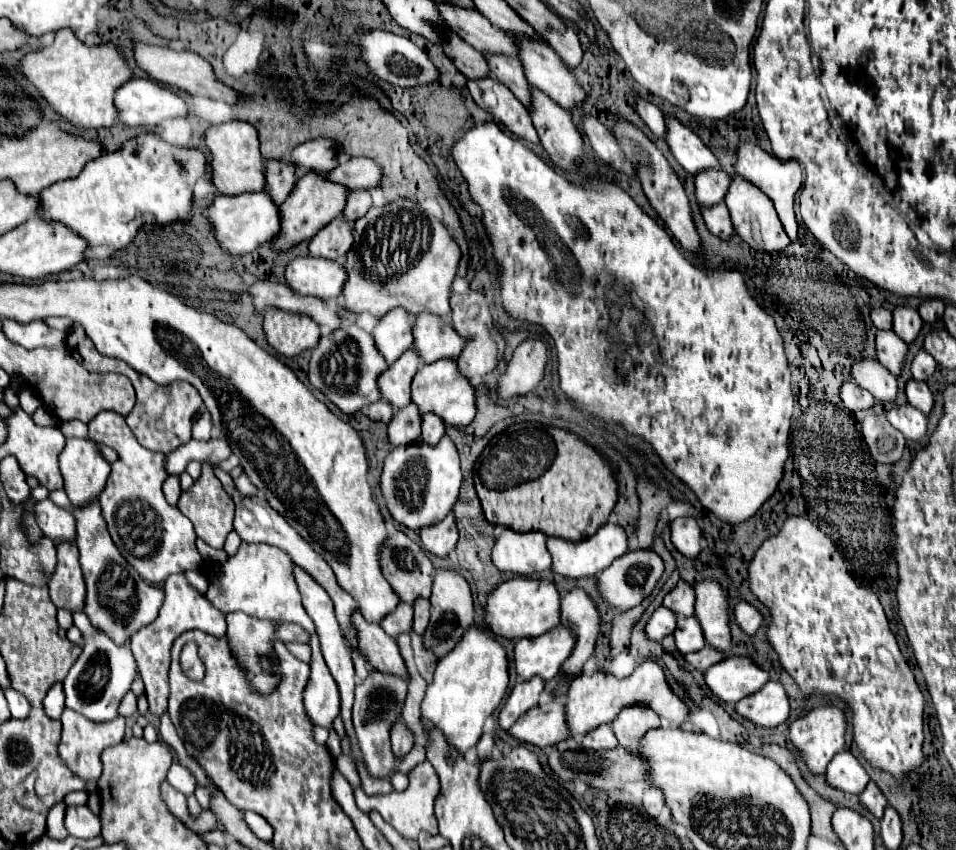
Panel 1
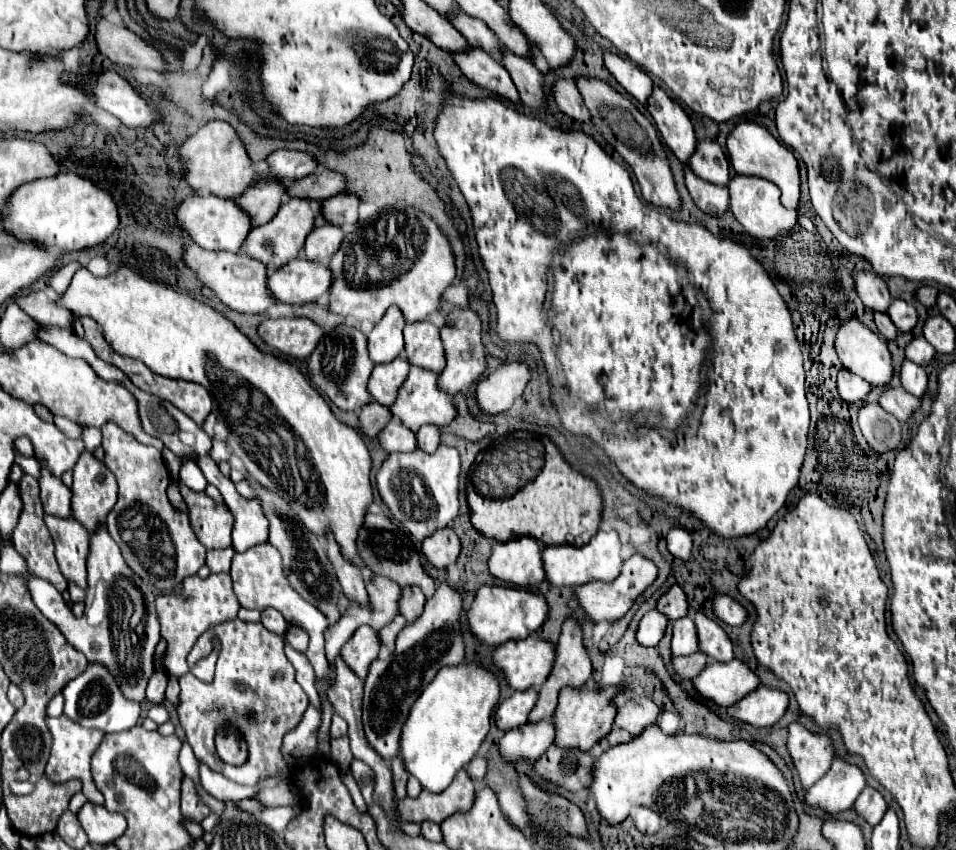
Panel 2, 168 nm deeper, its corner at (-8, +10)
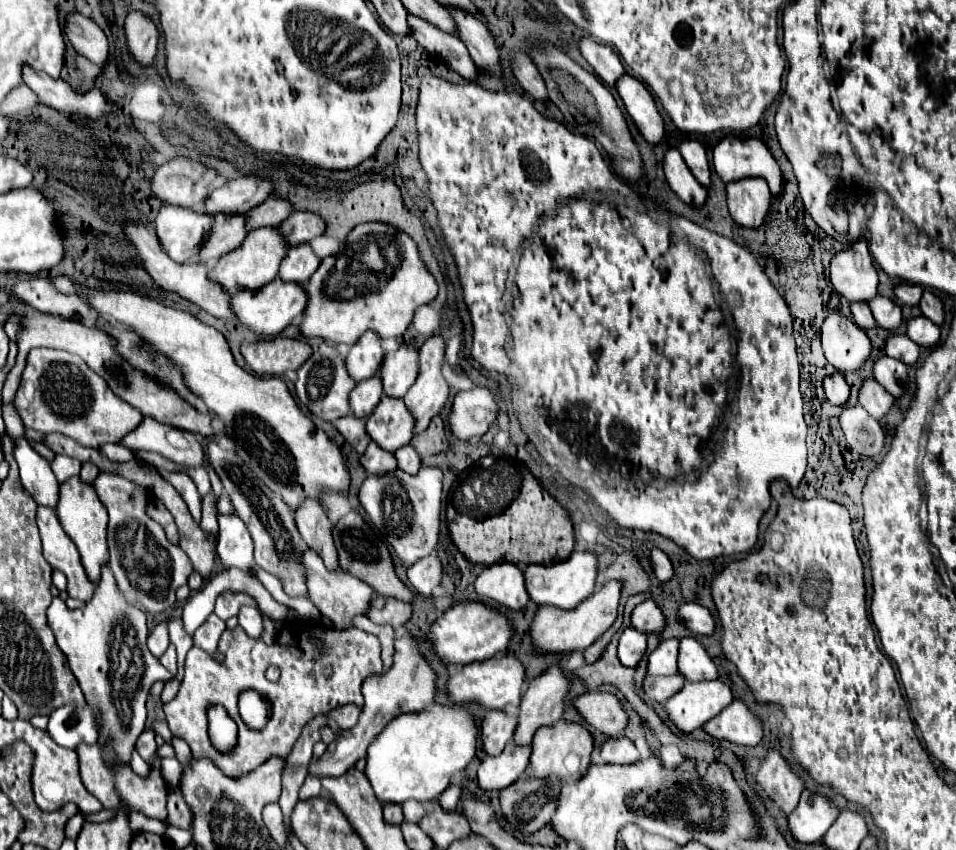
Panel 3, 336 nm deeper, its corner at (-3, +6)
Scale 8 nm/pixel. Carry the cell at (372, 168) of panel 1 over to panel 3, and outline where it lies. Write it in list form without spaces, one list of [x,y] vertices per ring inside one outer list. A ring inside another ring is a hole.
[[[272,196],[248,212],[246,228],[248,230],[254,230],[258,226],[274,228],[274,226],[278,226],[278,222],[284,222],[292,210],[294,210],[294,206],[290,200]]]

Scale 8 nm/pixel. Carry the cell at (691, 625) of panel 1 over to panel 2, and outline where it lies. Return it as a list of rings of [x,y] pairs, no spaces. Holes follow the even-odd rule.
[[[689,616],[673,622],[673,640],[671,640],[671,654],[673,656],[687,656],[697,652],[695,646],[695,626]]]

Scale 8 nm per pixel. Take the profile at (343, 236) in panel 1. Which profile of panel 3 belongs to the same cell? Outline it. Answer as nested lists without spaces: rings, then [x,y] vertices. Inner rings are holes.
[[[310,244],[290,246],[286,258],[282,260],[278,276],[286,282],[304,284],[314,274],[314,270],[318,270],[320,262],[322,262],[322,258],[316,256],[316,252],[312,250]]]

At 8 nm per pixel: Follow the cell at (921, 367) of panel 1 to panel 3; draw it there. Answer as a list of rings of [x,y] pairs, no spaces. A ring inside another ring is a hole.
[[[890,336],[886,340],[886,354],[904,362],[904,364],[914,364],[920,356],[920,346],[912,342],[908,336]]]

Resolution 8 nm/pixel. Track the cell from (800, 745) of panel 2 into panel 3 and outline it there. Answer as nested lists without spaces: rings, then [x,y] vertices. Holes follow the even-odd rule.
[[[780,750],[768,752],[758,768],[756,780],[786,816],[798,806],[800,794],[804,792],[804,780],[790,768]]]

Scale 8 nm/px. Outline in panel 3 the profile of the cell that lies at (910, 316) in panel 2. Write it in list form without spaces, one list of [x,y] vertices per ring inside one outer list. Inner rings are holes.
[[[876,296],[868,302],[878,326],[884,330],[896,330],[902,324],[902,310],[898,304],[894,304],[890,298]]]

